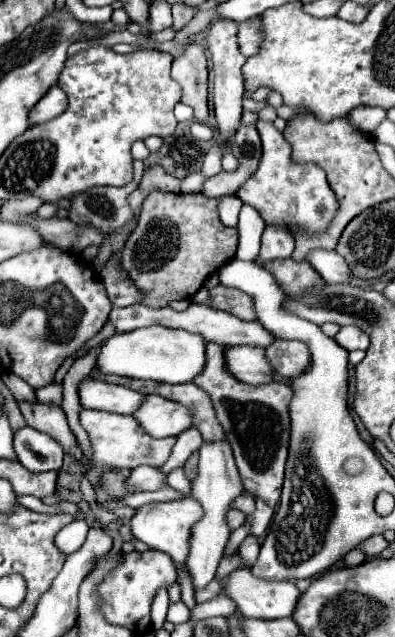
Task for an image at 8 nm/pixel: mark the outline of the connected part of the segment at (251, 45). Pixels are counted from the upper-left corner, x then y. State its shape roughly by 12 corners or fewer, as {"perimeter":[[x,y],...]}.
{"perimeter":[[259,16],[239,24],[239,50],[257,54],[263,32]]}

